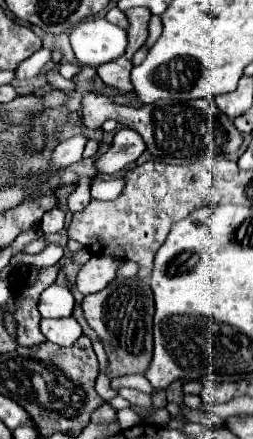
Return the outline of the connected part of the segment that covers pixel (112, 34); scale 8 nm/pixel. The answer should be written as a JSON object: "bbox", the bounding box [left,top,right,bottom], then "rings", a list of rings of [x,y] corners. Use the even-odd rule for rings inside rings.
{"bbox":[69,17,127,67],"rings":[[[95,17],[75,25],[69,33],[69,41],[79,61],[99,67],[101,63],[123,55],[127,47],[127,33],[111,25],[105,17]]]}

